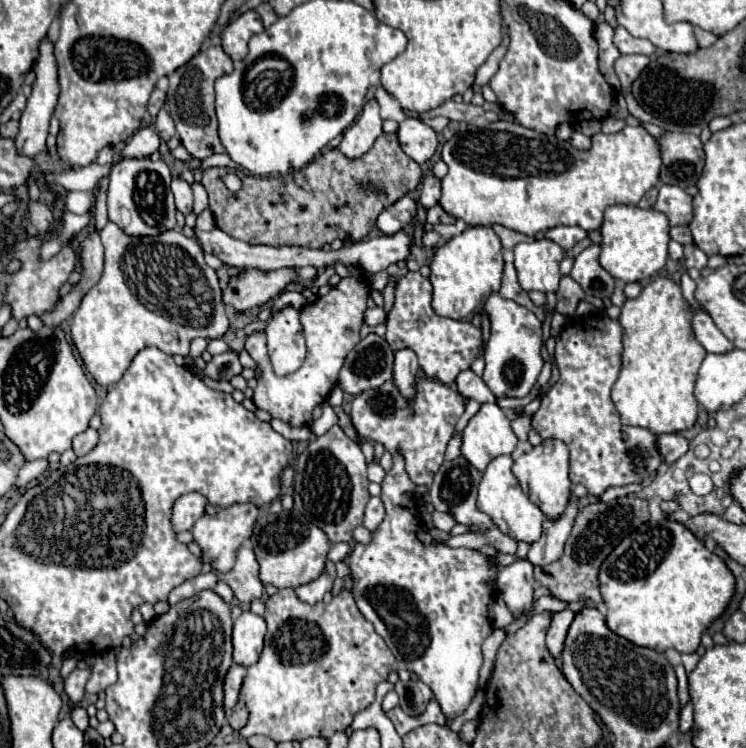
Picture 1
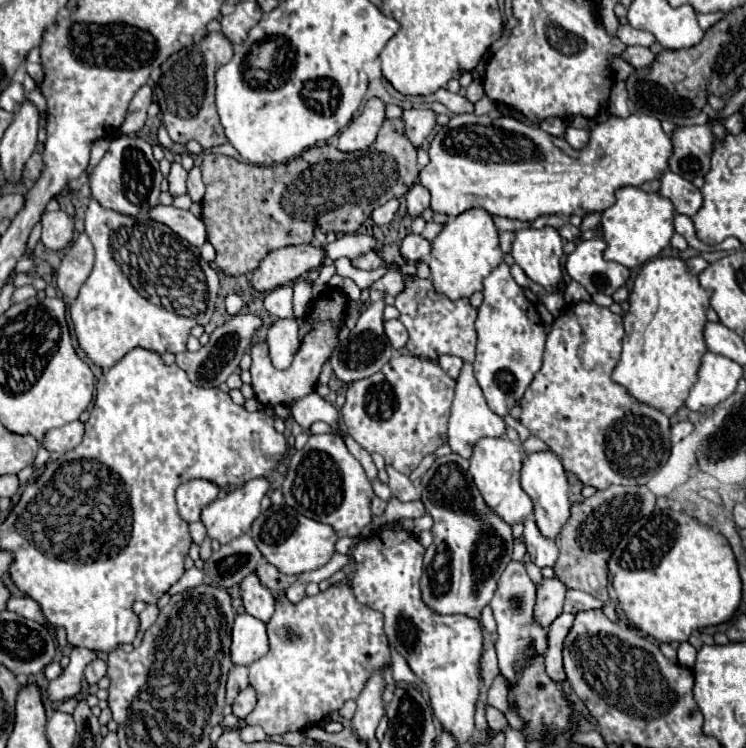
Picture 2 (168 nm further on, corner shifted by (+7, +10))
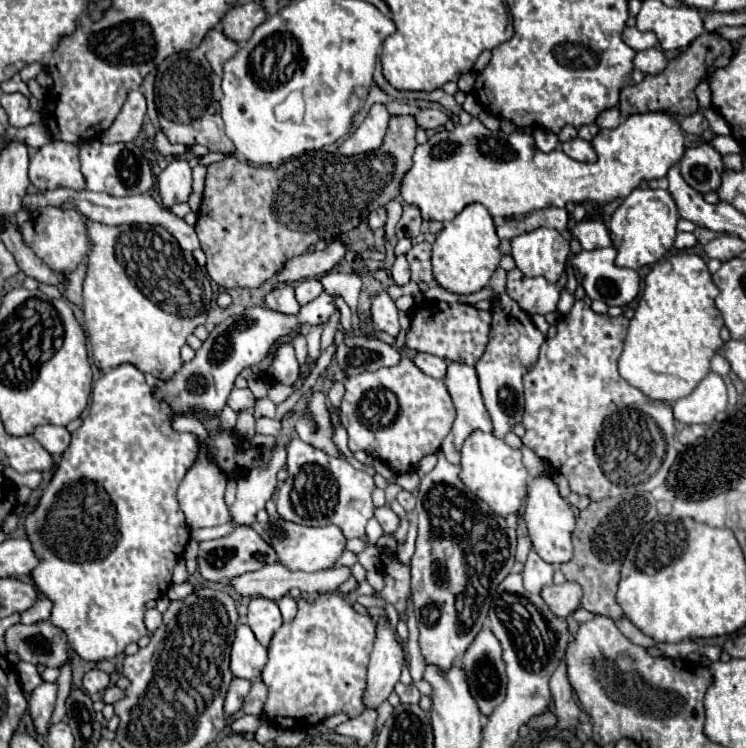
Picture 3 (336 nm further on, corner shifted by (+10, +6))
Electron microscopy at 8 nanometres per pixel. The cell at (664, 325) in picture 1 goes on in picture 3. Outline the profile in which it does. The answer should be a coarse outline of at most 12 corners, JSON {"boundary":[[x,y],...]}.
{"boundary":[[705,259],[645,277],[619,359],[655,401],[689,395],[723,345]]}

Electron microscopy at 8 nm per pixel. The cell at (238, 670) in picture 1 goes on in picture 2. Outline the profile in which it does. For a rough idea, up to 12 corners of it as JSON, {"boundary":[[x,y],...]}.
{"boundary":[[234,665],[228,673],[226,703],[248,687],[248,667]]}

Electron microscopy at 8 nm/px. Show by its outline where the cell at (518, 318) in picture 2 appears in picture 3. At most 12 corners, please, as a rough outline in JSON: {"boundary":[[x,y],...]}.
{"boundary":[[505,269],[489,285],[507,325],[493,321],[475,365],[495,437],[523,417],[521,379],[545,335],[505,293]]}

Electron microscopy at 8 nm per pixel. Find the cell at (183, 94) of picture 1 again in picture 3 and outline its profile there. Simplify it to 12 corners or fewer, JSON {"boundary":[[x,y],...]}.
{"boundary":[[211,29],[157,67],[171,143],[235,153],[219,113],[239,45]]}

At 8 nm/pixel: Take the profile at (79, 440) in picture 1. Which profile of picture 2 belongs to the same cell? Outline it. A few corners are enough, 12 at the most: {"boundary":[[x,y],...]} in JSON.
{"boundary":[[82,421],[48,431],[42,445],[66,453],[84,437]]}

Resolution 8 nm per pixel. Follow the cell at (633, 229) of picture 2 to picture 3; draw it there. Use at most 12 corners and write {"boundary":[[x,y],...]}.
{"boundary":[[633,189],[609,221],[617,267],[657,263],[677,235],[665,189]]}

